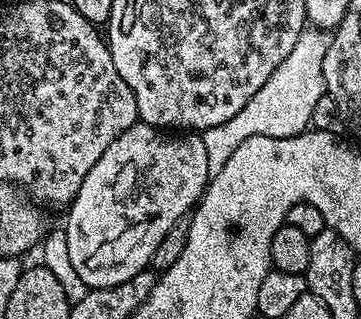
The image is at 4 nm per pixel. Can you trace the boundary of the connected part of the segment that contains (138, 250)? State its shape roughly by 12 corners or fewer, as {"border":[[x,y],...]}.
{"border":[[140,127],[65,212],[88,289],[150,265],[213,175],[202,135]]}

